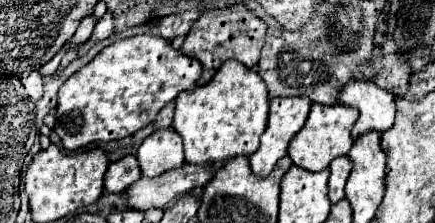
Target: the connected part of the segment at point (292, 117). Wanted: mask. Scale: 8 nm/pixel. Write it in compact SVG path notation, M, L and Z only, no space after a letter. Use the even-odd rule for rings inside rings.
M276 97L270 99L270 117L266 131L260 137L260 147L248 155L252 173L256 177L268 177L276 161L288 153L292 137L304 127L310 99L302 97Z

